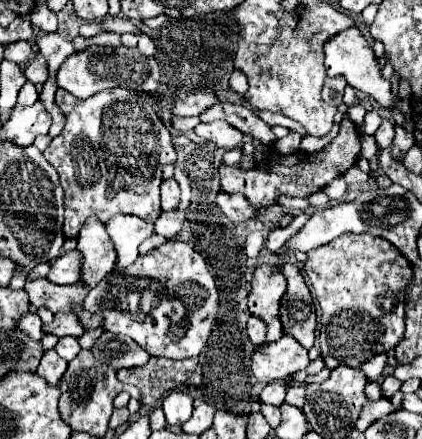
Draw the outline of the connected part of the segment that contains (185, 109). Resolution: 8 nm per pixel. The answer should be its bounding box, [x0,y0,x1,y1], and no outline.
[172,93,220,115]

